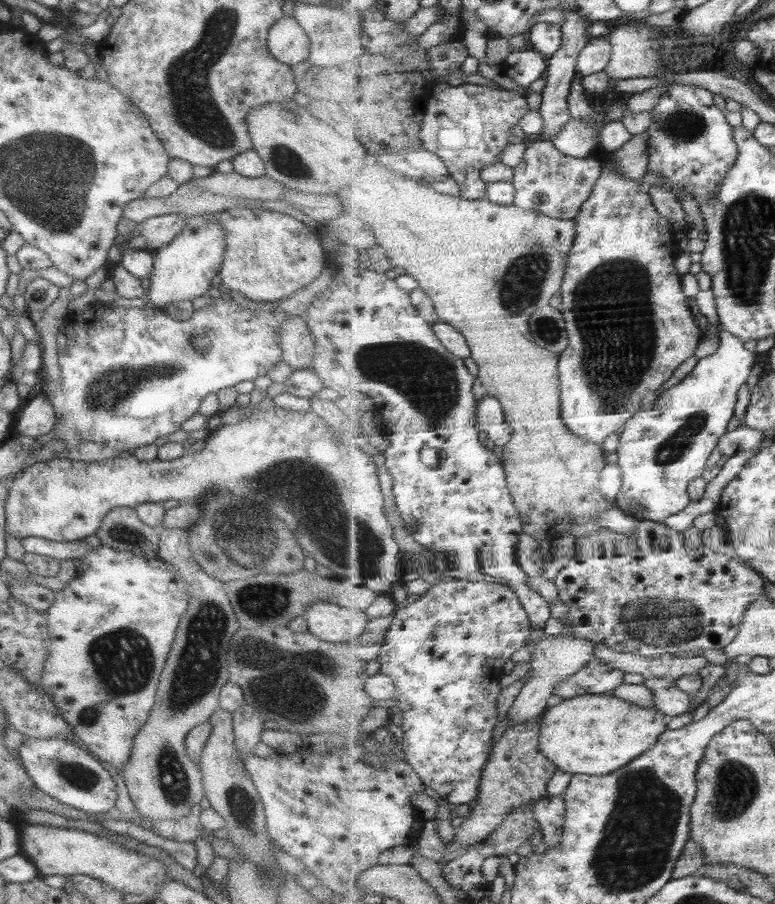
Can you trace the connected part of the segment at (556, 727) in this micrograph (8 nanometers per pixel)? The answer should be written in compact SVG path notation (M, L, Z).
M611 693L575 696L542 714L540 750L557 764L559 771L608 775L654 748L670 719L656 707L642 708Z

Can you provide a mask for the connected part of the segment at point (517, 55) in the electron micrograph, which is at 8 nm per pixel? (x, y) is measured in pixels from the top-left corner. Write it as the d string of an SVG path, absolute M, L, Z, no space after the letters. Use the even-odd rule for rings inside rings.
M534 48L514 50L509 54L501 69L517 85L526 89L539 78L545 78L548 72L549 57Z

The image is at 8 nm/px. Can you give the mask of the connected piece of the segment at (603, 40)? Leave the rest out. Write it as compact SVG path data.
M608 32L598 38L590 39L579 55L579 74L586 77L604 71L611 61L611 51L613 51L613 46L611 46Z

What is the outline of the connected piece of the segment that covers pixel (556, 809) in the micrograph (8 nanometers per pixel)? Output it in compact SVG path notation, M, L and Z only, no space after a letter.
M549 795L535 803L534 816L541 825L543 841L548 849L555 849L561 845L566 809L566 800L563 796Z

